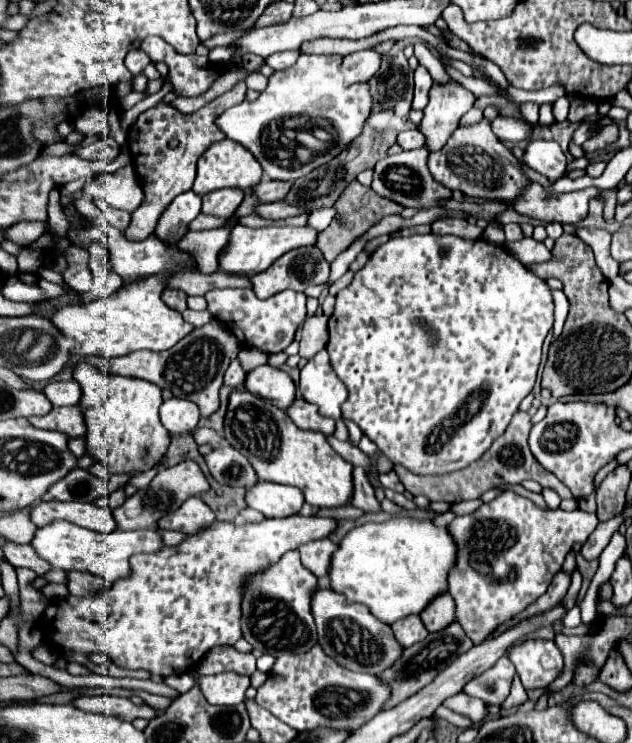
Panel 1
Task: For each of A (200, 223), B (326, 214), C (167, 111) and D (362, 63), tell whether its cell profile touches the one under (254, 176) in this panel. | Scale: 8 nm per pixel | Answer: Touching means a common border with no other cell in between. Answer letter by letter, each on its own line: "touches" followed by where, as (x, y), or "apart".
A: apart
B: apart
C: touches (201, 156)
D: apart

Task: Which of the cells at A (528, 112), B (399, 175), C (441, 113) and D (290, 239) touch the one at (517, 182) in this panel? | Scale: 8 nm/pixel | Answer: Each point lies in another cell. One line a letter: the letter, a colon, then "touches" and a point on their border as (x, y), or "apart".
A: apart
B: touches (434, 177)
C: touches (446, 141)
D: apart

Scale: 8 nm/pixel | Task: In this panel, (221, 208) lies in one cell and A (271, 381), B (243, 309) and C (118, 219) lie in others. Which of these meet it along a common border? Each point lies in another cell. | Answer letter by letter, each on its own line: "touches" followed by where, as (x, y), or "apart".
A: apart
B: apart
C: apart

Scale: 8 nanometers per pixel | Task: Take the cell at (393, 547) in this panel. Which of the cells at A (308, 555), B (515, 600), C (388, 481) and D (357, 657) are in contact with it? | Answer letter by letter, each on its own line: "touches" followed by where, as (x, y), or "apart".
A: touches (329, 562)
B: touches (456, 556)
C: apart
D: touches (358, 602)

